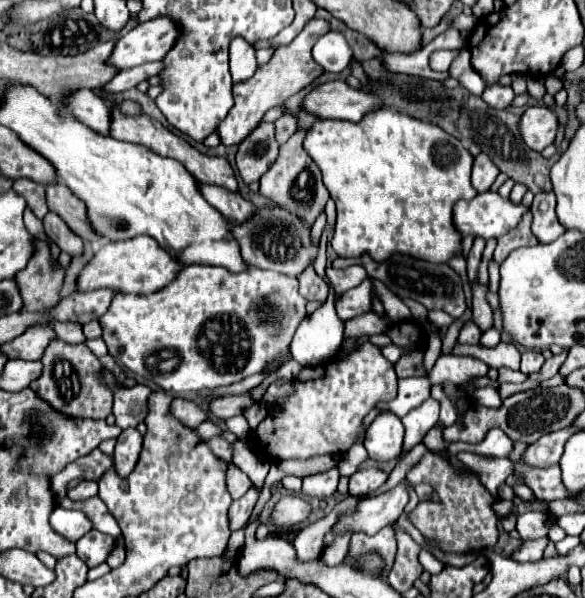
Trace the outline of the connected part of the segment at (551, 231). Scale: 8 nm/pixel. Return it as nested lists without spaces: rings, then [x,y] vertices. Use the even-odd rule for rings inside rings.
[[[553,192],[535,194],[531,214],[533,214],[531,230],[535,232],[535,238],[539,240],[539,244],[549,244],[557,240],[561,234],[565,234],[565,228],[559,224],[557,214],[555,214],[555,194]]]

